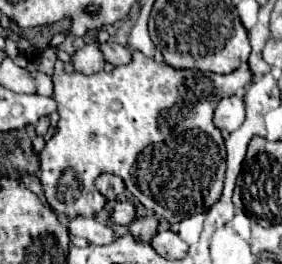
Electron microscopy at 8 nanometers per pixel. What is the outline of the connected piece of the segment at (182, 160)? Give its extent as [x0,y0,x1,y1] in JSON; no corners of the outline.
[39,52,251,224]

